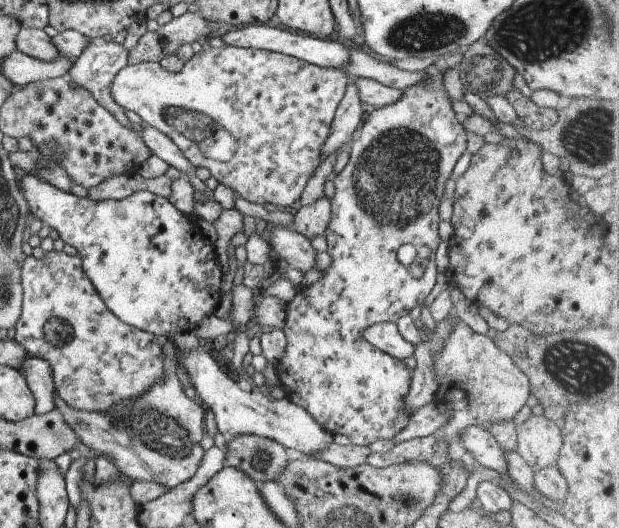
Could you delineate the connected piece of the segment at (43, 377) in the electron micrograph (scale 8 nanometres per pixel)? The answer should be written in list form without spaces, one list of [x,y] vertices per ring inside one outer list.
[[[27,356],[20,367],[28,389],[34,397],[34,415],[48,413],[54,407],[54,385],[50,365],[38,357]]]

